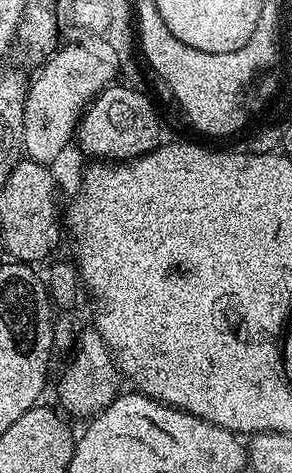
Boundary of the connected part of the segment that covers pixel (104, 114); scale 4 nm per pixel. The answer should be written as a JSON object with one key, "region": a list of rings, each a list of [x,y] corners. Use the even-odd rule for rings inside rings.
{"region":[[[110,84],[90,102],[77,129],[77,144],[84,152],[99,160],[125,162],[147,155],[159,146],[161,120],[150,98],[127,86]]]}

